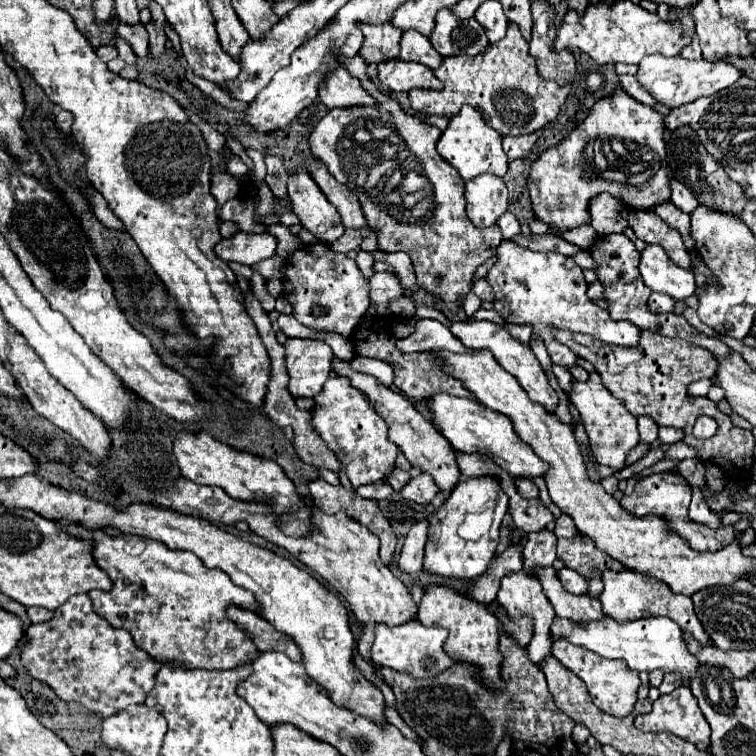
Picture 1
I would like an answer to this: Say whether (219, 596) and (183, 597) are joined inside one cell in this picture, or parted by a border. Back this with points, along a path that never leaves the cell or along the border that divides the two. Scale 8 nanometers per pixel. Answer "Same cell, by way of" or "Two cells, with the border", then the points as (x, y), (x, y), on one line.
Same cell, by way of (201, 594)

